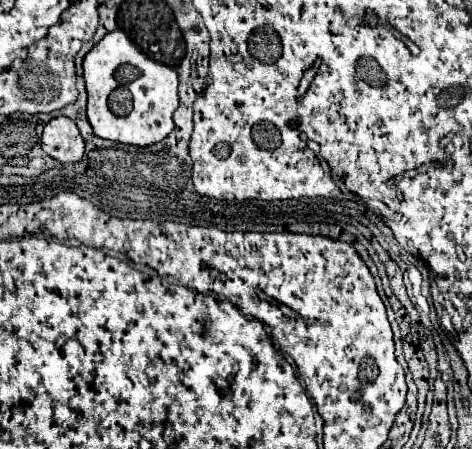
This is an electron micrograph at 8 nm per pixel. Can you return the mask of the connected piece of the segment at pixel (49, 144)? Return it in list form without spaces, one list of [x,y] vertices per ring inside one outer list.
[[[65,116],[53,118],[51,122],[45,124],[41,144],[45,154],[59,162],[79,162],[85,152],[83,138],[75,122]]]

